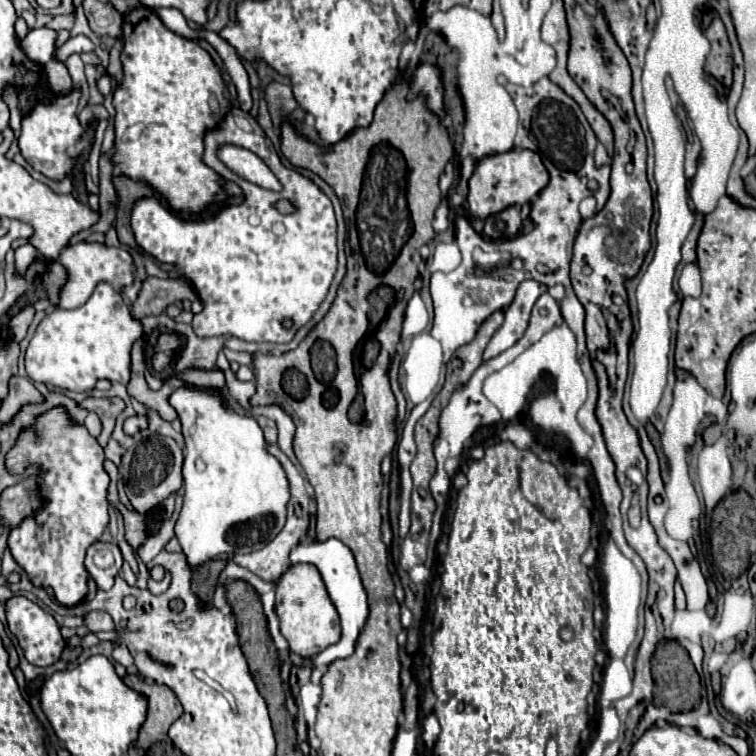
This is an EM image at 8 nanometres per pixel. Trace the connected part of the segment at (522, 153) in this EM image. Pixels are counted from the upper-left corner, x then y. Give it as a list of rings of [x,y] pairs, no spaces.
[[[519,149],[503,155],[483,157],[475,167],[473,177],[469,179],[469,195],[467,195],[469,213],[479,219],[487,219],[489,215],[499,213],[511,205],[521,207],[523,203],[529,203],[533,197],[537,197],[547,183],[549,173],[535,151]]]

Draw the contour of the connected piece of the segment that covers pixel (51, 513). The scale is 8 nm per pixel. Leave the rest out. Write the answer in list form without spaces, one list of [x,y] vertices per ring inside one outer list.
[[[51,409],[49,413],[41,415],[37,419],[35,429],[39,431],[39,437],[35,437],[31,431],[23,433],[17,441],[17,445],[9,451],[7,455],[7,467],[13,473],[21,473],[23,469],[27,469],[29,465],[41,465],[45,469],[45,473],[39,475],[39,485],[43,487],[43,495],[45,495],[45,503],[43,507],[23,519],[23,523],[19,527],[15,527],[9,535],[9,549],[13,553],[13,557],[17,559],[17,563],[27,571],[27,575],[31,577],[31,581],[35,585],[41,587],[53,587],[55,591],[55,599],[61,605],[77,605],[85,595],[87,595],[87,571],[83,567],[83,559],[85,559],[85,551],[101,537],[101,533],[105,531],[107,523],[109,523],[109,501],[107,501],[107,487],[109,487],[109,475],[103,469],[103,447],[97,443],[97,439],[93,435],[89,435],[89,431],[85,427],[79,427],[71,421],[71,417],[61,409]]]

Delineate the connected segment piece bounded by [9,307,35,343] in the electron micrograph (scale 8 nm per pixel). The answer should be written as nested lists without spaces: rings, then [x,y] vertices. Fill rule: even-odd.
[[[27,307],[27,309],[23,309],[19,315],[15,315],[15,317],[11,319],[9,331],[11,331],[11,337],[13,337],[17,343],[25,337],[25,333],[27,333],[31,321],[33,321],[33,315],[35,315],[35,309],[33,309],[33,307]]]

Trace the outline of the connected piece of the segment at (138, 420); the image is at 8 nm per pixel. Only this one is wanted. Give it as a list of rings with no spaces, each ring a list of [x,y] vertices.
[[[135,415],[135,417],[129,417],[129,419],[125,421],[123,431],[125,431],[125,435],[137,435],[137,433],[141,433],[145,427],[147,427],[147,419],[141,417],[141,415]]]

